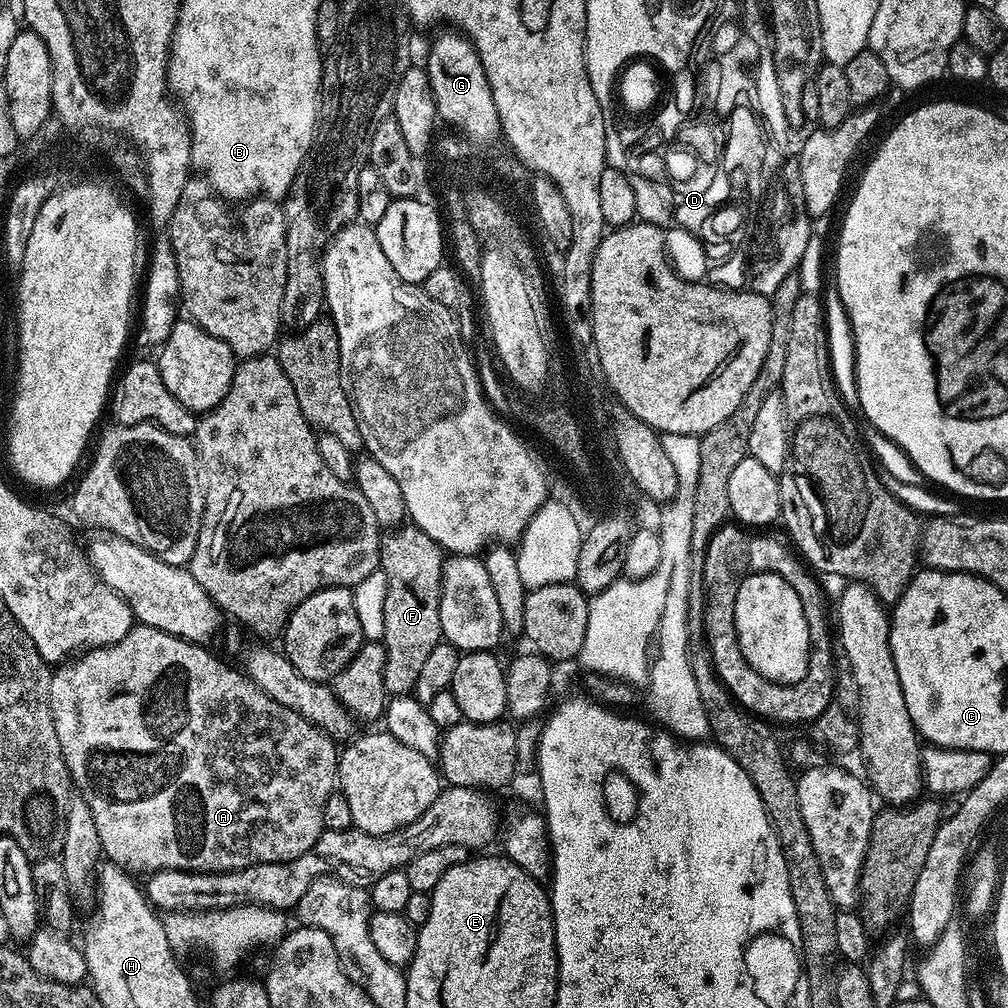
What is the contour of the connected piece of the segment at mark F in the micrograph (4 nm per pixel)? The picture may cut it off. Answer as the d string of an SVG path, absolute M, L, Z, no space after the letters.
M405 522L380 537L380 567L386 576L384 689L392 696L413 691L426 658L442 643L440 603L446 553L423 530Z

